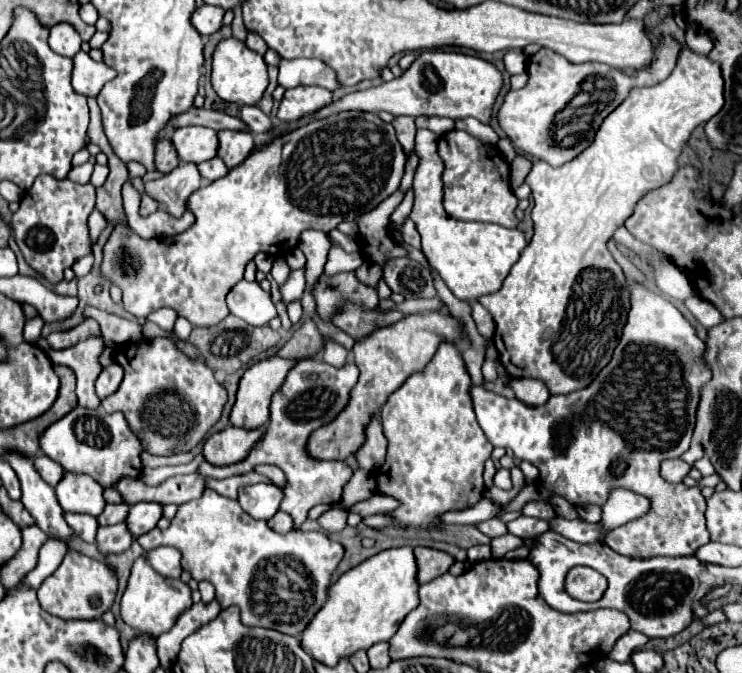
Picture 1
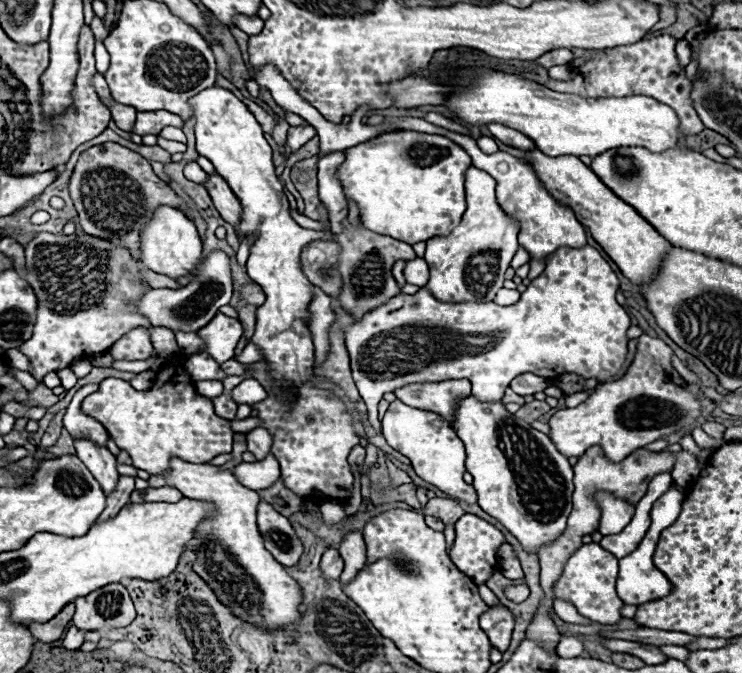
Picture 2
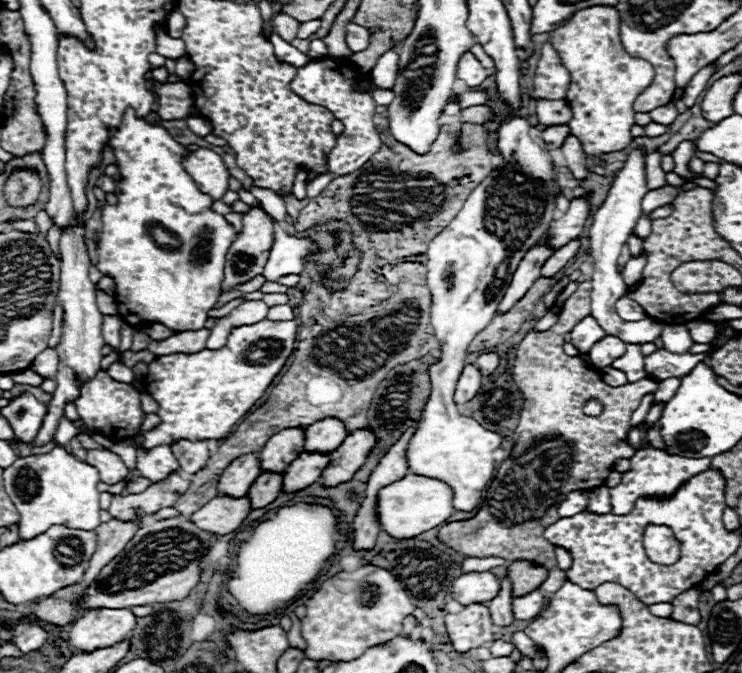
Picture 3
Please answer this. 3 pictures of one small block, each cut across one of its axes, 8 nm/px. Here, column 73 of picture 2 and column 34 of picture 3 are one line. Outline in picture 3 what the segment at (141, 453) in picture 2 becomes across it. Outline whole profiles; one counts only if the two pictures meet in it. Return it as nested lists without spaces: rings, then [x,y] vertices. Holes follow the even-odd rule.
[[[20,396],[20,398],[14,398],[8,406],[4,406],[2,414],[8,418],[16,436],[28,442],[38,434],[42,426],[42,418],[46,416],[46,408],[34,396]]]

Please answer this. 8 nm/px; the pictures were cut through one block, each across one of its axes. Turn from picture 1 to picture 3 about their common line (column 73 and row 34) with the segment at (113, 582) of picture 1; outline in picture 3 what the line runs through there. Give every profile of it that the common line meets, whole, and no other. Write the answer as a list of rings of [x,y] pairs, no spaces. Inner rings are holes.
[[[588,6],[576,12],[564,26],[550,32],[550,42],[570,72],[566,102],[572,106],[572,120],[568,126],[588,156],[618,152],[630,146],[630,130],[634,126],[632,104],[654,78],[650,62],[632,58],[624,50],[618,26],[620,16],[614,6]]]

